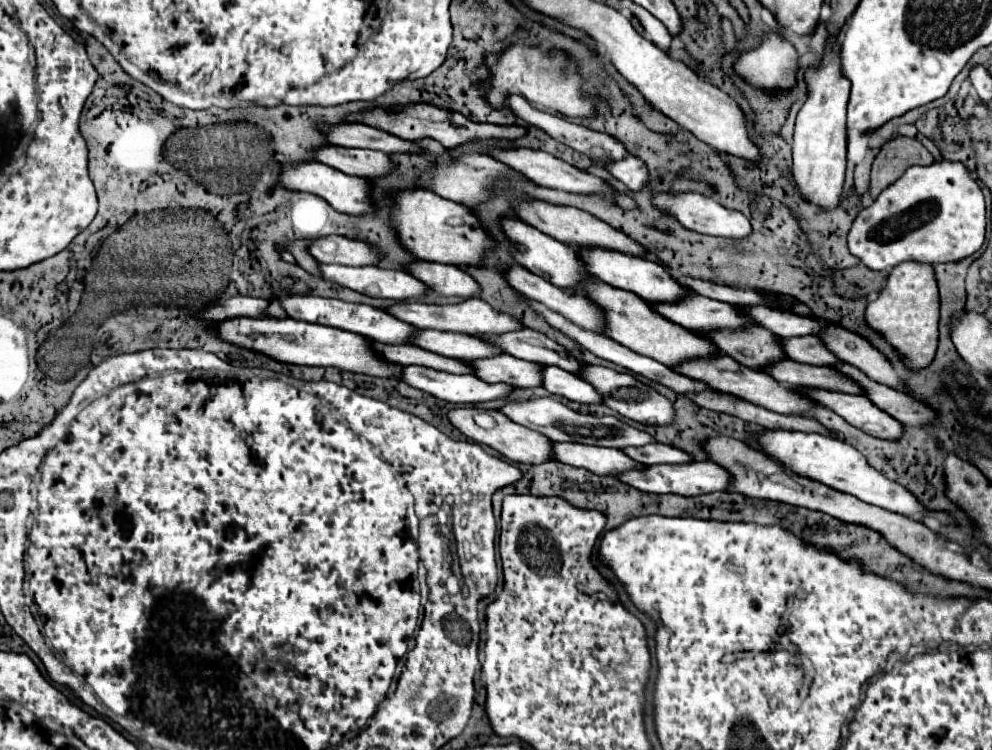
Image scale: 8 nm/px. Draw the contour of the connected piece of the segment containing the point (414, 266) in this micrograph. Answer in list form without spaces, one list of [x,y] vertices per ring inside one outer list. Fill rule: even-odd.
[[[410,261],[406,265],[406,271],[418,281],[426,283],[430,289],[434,289],[440,295],[458,295],[458,297],[474,297],[478,293],[478,283],[458,269],[456,265],[446,263],[430,263],[430,261]]]

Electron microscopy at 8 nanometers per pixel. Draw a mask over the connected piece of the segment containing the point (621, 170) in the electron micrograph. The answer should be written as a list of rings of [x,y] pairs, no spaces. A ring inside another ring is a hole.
[[[636,157],[618,159],[614,163],[602,163],[602,165],[604,165],[606,171],[612,173],[612,177],[616,177],[618,181],[622,181],[632,191],[638,191],[640,187],[644,187],[648,183],[648,169]]]

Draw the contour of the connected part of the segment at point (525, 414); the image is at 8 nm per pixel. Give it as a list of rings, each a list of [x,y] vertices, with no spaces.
[[[536,397],[536,399],[526,399],[526,401],[508,401],[500,411],[510,417],[514,423],[520,423],[532,431],[538,431],[546,435],[552,441],[572,441],[572,443],[586,443],[586,445],[598,445],[598,447],[642,447],[648,443],[654,443],[654,439],[638,431],[634,427],[628,427],[616,417],[596,417],[596,415],[582,415],[572,411],[560,401],[554,401],[550,397]]]

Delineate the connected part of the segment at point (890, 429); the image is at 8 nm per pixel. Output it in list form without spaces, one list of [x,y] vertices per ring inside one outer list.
[[[796,389],[800,395],[806,395],[810,401],[832,409],[840,417],[844,417],[850,425],[878,437],[878,439],[896,439],[902,435],[902,425],[888,413],[880,411],[870,399],[864,395],[848,395],[826,389]]]

